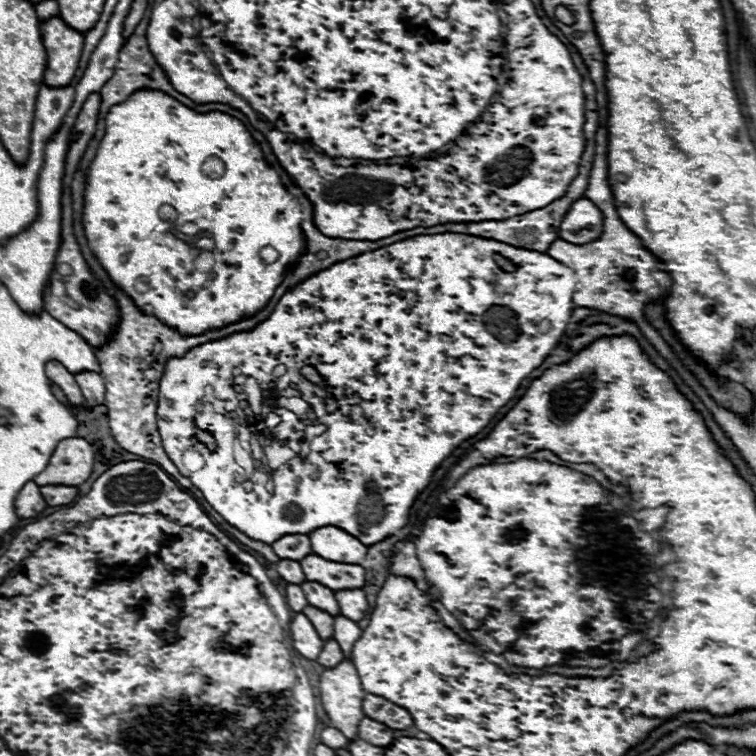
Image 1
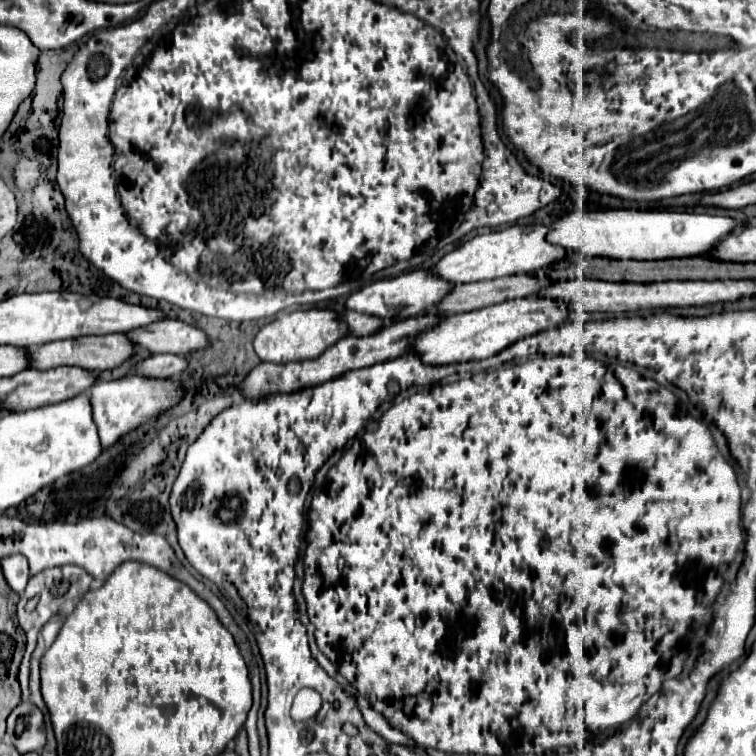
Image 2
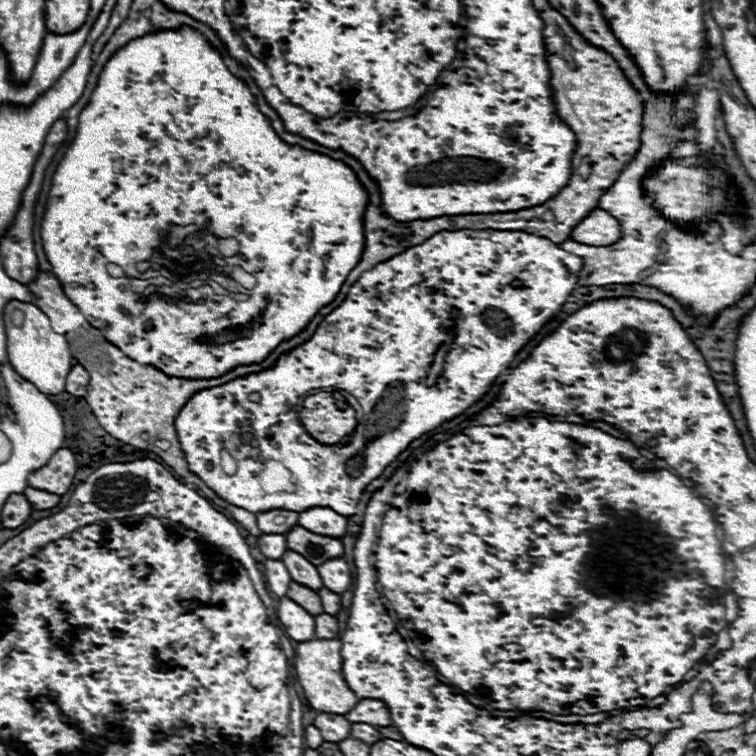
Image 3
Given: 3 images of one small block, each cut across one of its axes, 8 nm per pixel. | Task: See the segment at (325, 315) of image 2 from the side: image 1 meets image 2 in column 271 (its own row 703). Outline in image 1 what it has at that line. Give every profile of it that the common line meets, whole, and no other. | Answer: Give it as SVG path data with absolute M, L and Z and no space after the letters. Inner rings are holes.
M342 660L336 668L326 670L320 676L318 688L332 726L342 730L348 740L354 740L358 736L358 722L364 718L362 700L366 696L354 664Z

